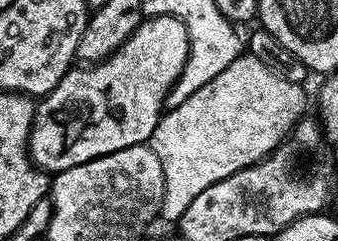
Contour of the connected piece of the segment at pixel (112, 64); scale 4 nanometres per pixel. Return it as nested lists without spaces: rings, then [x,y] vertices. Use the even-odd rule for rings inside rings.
[[[174,17],[142,20],[139,28],[110,57],[69,69],[57,86],[40,98],[29,136],[29,155],[33,164],[50,175],[56,175],[71,167],[79,167],[79,163],[123,151],[123,147],[146,144],[166,108],[167,95],[188,61],[189,32],[182,21]]]

